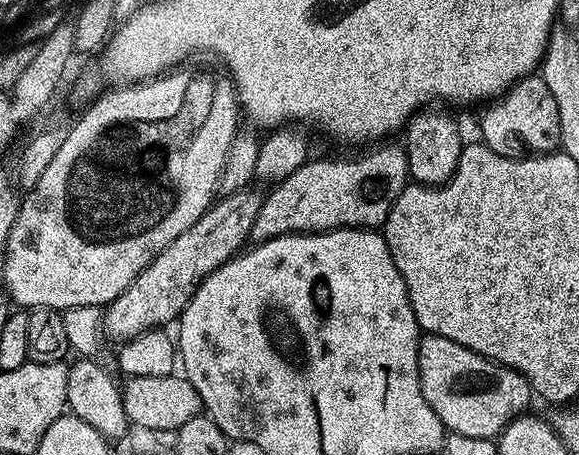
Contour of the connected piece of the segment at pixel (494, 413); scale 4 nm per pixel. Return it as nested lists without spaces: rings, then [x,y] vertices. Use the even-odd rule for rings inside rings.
[[[423,334],[418,341],[418,380],[424,393],[424,401],[432,405],[432,413],[440,417],[447,432],[472,437],[473,439],[494,439],[502,434],[502,430],[527,410],[532,400],[530,382],[520,373],[508,369],[480,353],[472,353],[472,349],[464,349],[464,345],[456,345],[456,341],[448,341],[448,337]]]

